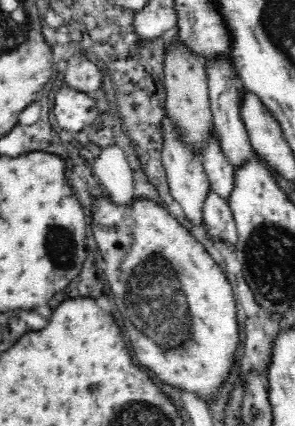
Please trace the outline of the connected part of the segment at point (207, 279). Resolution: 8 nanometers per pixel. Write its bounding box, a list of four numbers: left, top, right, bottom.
[93,198,239,402]

